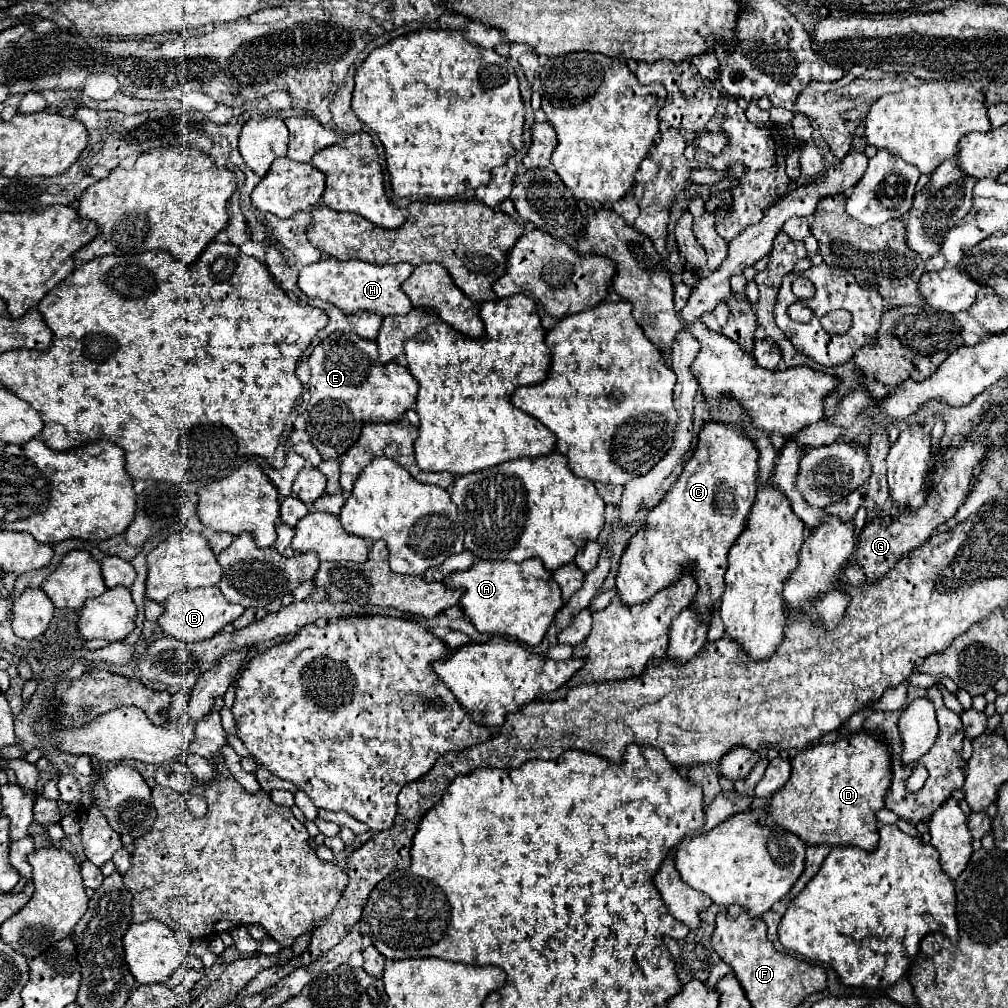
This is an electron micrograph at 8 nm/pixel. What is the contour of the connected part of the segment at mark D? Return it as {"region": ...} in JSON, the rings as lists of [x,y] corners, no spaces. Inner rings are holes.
{"region":[[[859,731],[853,735],[845,735],[835,743],[807,747],[807,751],[799,753],[791,761],[791,765],[791,779],[771,795],[765,826],[783,827],[797,835],[805,845],[853,845],[865,851],[875,851],[879,843],[875,813],[883,807],[885,793],[889,789],[889,751],[885,749],[885,745],[877,745],[877,741],[869,737],[869,733]]]}

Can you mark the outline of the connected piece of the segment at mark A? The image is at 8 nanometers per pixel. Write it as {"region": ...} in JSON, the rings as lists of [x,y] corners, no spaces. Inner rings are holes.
{"region":[[[479,559],[479,561],[475,561],[471,565],[471,569],[467,569],[467,571],[455,571],[455,573],[447,575],[441,583],[445,587],[449,587],[449,589],[463,589],[459,605],[465,611],[465,617],[475,625],[475,629],[479,633],[503,635],[503,637],[515,639],[515,641],[531,645],[531,647],[535,647],[535,645],[539,645],[543,641],[549,625],[555,619],[555,613],[563,605],[559,585],[553,581],[551,573],[541,565],[541,559],[527,559],[523,563]]]}

